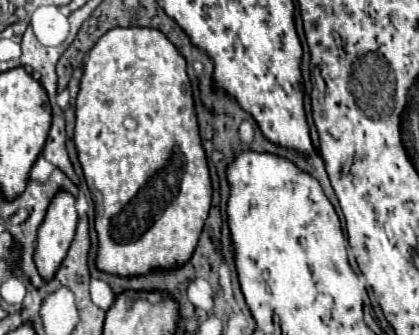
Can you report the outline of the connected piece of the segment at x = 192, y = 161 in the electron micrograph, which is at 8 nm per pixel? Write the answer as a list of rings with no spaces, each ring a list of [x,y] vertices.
[[[113,28],[107,34],[99,38],[99,42],[93,46],[93,50],[87,54],[85,66],[83,66],[83,78],[81,78],[81,90],[77,94],[77,120],[75,120],[75,146],[79,152],[79,162],[85,174],[85,182],[89,186],[93,204],[95,204],[95,232],[99,240],[95,268],[105,274],[115,274],[123,278],[135,278],[145,276],[153,270],[173,270],[181,268],[189,262],[193,256],[193,250],[197,246],[199,234],[203,230],[203,224],[207,220],[209,208],[211,208],[211,178],[207,168],[207,158],[201,146],[199,128],[197,128],[197,116],[193,108],[191,98],[191,82],[185,72],[185,60],[177,52],[177,48],[159,32],[153,28]]]

